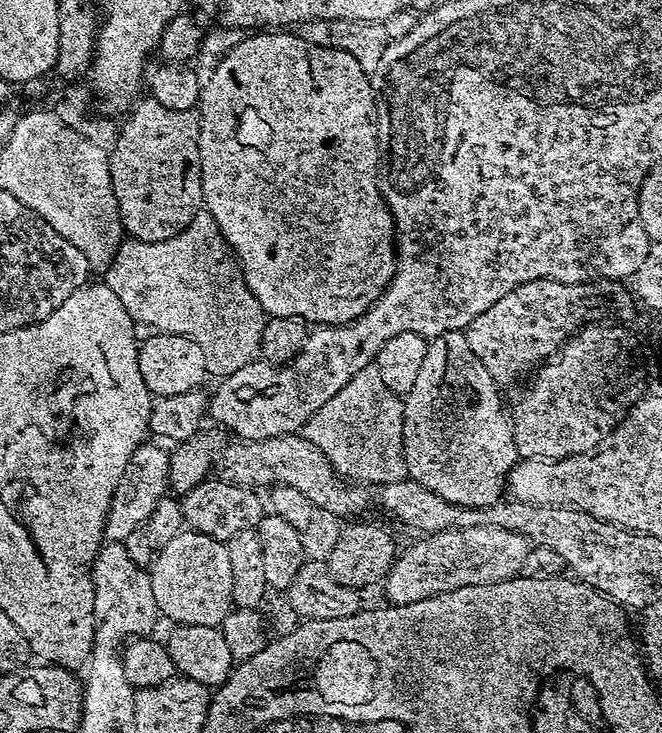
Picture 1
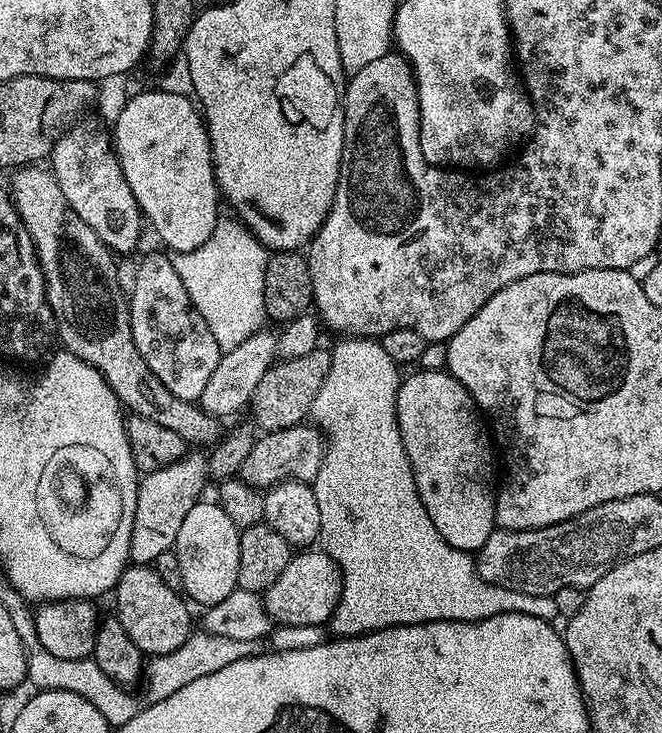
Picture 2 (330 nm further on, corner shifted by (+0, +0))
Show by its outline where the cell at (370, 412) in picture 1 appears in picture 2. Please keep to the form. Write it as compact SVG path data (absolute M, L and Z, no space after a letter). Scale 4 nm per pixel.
M353 336L337 340L340 341L330 348L330 374L326 374L326 382L322 382L310 413L326 437L322 470L318 470L318 478L312 484L314 498L318 498L318 514L322 514L318 544L340 566L344 579L342 598L328 619L327 631L333 637L347 638L399 624L490 618L494 614L492 584L476 575L473 553L450 546L438 534L430 514L426 514L426 506L422 506L396 417L401 369L382 350L379 339Z

